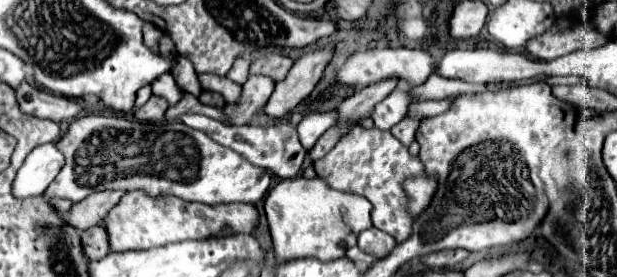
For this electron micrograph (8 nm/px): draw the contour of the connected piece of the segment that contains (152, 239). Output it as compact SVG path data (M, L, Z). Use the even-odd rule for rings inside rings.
M141 191L125 193L119 203L103 217L103 229L107 231L107 241L111 251L133 251L151 249L175 241L187 239L207 239L219 233L223 227L231 227L235 233L251 233L257 221L257 209L253 205L243 207L209 207L203 203L187 203L175 197L147 199Z

